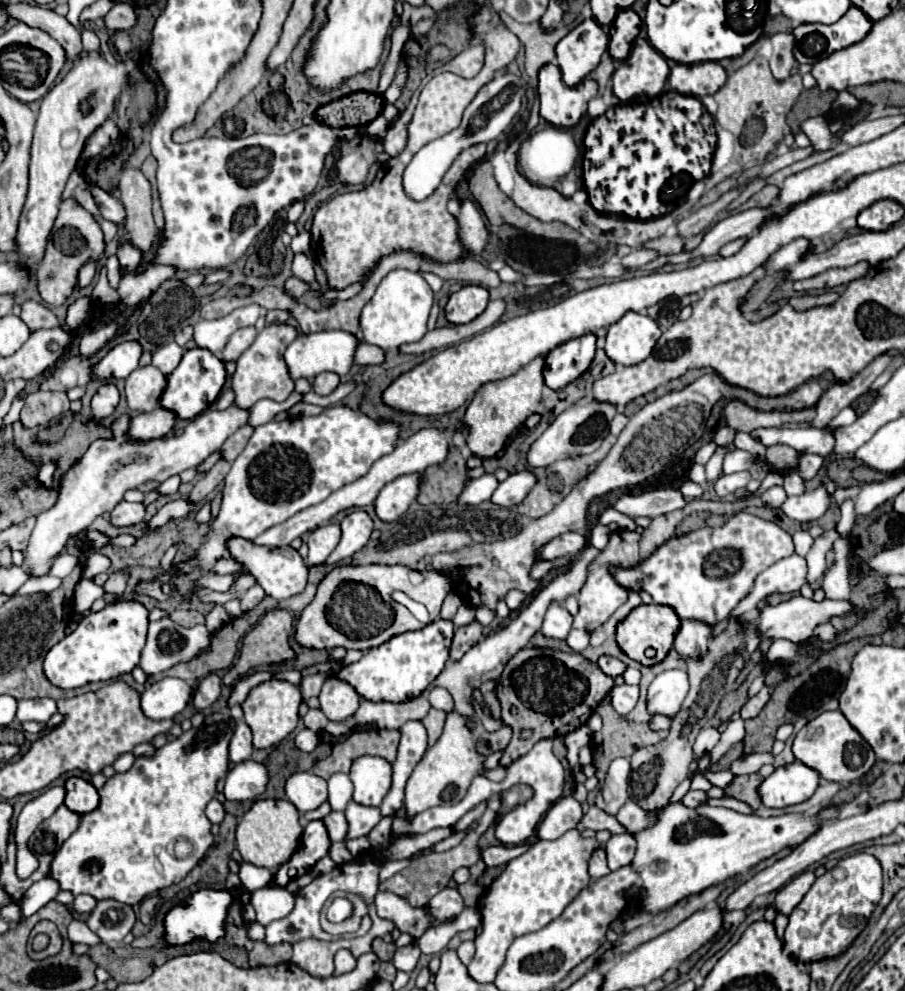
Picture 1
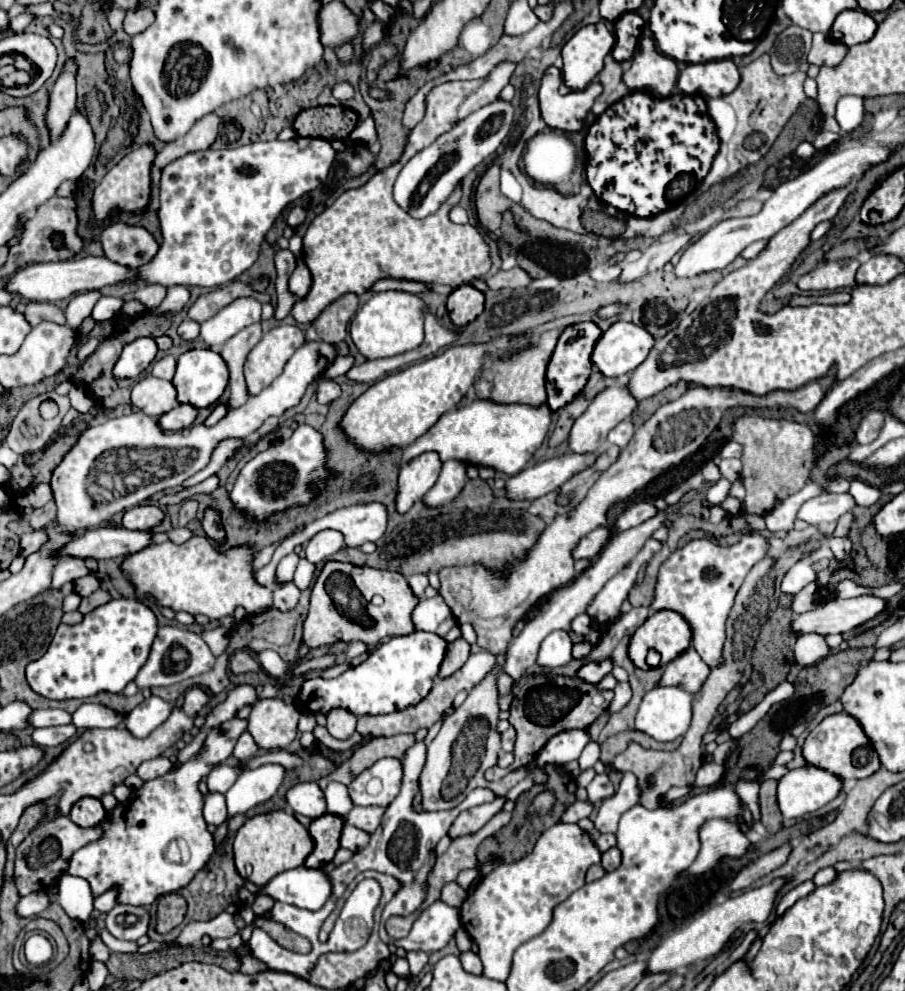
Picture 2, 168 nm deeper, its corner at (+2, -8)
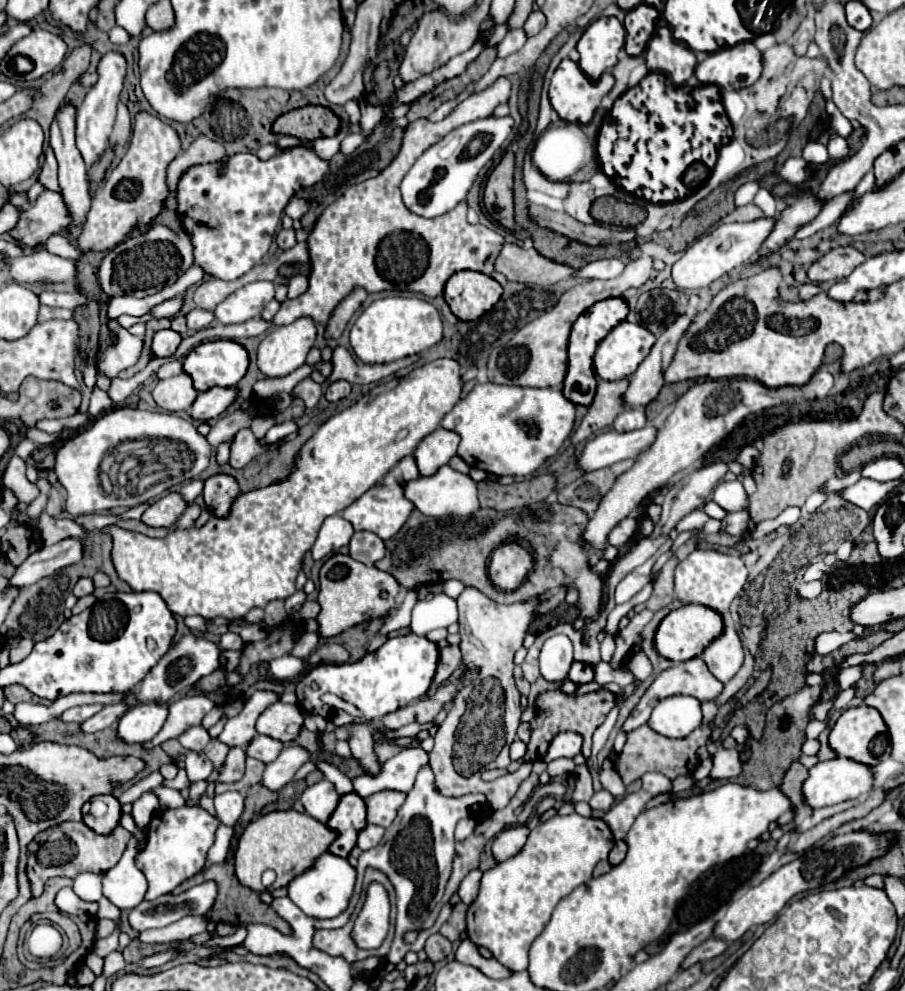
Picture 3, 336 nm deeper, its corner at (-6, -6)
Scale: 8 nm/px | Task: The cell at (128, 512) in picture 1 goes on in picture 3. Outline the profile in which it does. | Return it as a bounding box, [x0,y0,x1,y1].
[142,492,188,528]

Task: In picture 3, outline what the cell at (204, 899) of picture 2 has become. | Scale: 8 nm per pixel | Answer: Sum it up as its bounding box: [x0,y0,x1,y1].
[186,858,290,934]

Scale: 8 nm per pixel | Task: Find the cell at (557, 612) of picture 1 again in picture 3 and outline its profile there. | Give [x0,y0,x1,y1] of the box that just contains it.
[540,634,572,682]

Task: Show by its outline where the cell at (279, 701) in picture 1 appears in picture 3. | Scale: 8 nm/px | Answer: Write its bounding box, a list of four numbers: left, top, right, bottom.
[256,700,304,744]

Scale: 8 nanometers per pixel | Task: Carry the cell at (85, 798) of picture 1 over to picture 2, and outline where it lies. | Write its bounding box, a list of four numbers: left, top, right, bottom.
[70,798,106,828]

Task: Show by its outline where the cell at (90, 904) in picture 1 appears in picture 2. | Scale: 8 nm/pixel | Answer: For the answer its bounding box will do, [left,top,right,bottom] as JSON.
[94,888,116,912]

